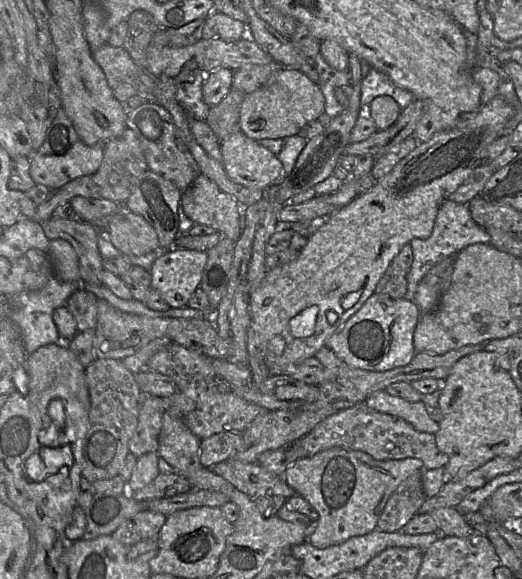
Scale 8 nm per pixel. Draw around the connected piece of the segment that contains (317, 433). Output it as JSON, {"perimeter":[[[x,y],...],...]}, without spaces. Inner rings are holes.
{"perimeter":[[[365,401],[325,418],[296,442],[304,450],[303,457],[312,457],[320,451],[339,447],[365,452],[376,460],[417,458],[422,461],[425,470],[444,468],[449,460],[447,454],[437,448],[435,434],[420,432],[399,417],[368,407]]]}

